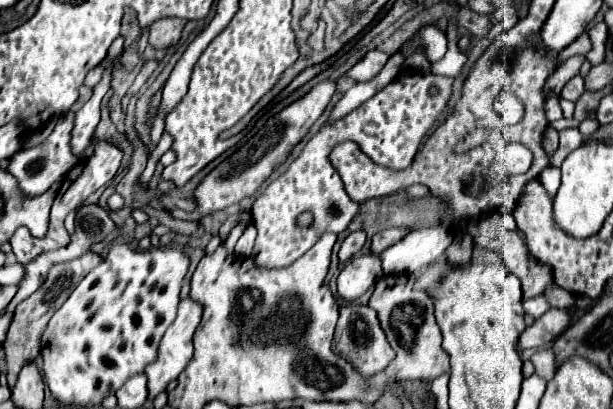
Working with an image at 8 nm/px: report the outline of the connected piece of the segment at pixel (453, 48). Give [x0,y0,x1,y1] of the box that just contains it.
[428,20,467,76]

